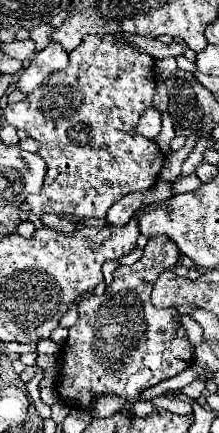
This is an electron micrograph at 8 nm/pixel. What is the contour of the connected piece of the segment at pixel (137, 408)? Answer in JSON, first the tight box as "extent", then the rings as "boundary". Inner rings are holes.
{"extent":[130,401,158,417],"boundary":[[[136,401],[136,405],[132,405],[130,411],[132,411],[132,415],[136,415],[136,417],[146,417],[148,413],[158,411],[158,409],[156,409],[150,401]]]}

